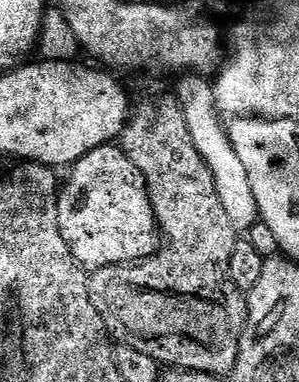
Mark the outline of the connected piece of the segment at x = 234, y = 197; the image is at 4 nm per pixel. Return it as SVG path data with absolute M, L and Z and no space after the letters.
M186 74L176 87L178 101L182 103L184 114L190 122L190 133L196 142L196 150L200 150L200 158L212 172L212 178L216 182L216 194L220 194L220 202L224 210L228 212L228 218L235 230L250 228L259 223L256 198L252 194L252 186L248 182L248 174L240 163L234 147L230 142L229 131L224 127L223 117L220 115L214 101L213 83L202 74Z

